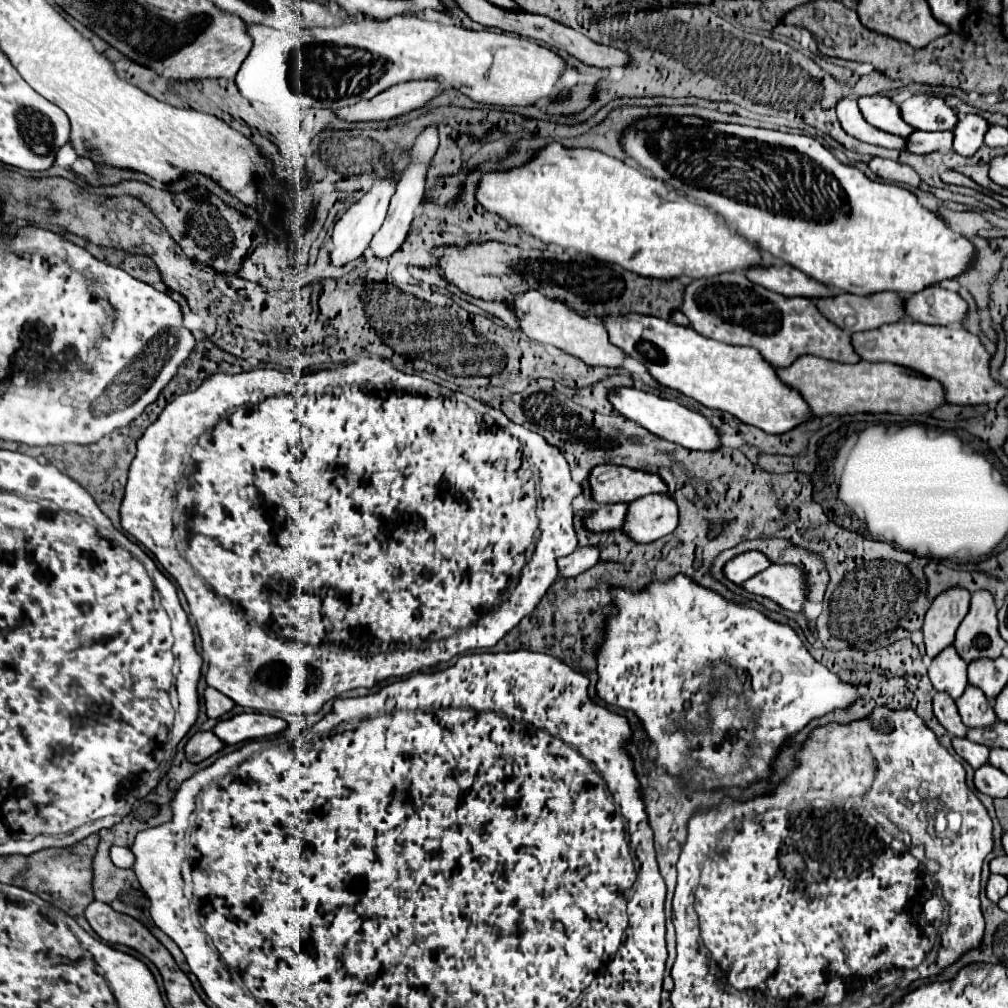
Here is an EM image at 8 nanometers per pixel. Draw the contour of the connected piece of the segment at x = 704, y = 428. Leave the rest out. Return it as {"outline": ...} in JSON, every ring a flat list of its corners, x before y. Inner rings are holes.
{"outline":[[627,387,613,391,609,395,609,401,613,403,615,411,619,411,623,417,639,423,641,427,649,429,653,435,659,435,661,439,673,441,685,449,695,449,695,451,719,451,721,449,721,435,719,435,717,427,701,413,691,411,675,401,661,399,661,397,645,393,641,389,627,389]]}

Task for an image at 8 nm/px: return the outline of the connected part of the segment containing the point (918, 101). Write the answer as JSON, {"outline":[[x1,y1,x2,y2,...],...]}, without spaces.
{"outline":[[925,93,901,101,899,109,901,117,919,131,951,131,957,125,957,113,943,99]]}

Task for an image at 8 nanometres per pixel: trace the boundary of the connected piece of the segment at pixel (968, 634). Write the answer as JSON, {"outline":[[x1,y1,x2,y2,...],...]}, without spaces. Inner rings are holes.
{"outline":[[989,591,971,597,971,609,957,629,955,651,967,663,977,659,997,659,1007,643,999,637,997,607]]}

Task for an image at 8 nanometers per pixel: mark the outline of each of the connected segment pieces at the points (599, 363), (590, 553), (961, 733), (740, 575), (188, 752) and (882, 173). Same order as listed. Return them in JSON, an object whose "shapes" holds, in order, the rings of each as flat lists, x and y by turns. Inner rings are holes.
{"shapes":[[[535,289,523,293,515,301,511,311,519,319,523,333,527,333,529,337,533,337,535,341,539,341,543,345,557,347,557,349,581,359,583,363,587,363,591,367,615,367,617,369,623,365,623,361,627,357,619,347,609,343,609,335,607,335,603,321,599,321,595,317,581,317,575,311,571,311,567,305,563,305,561,301,551,301]],[[581,547,575,549,571,555,559,559,559,577,575,577,591,569,599,561,599,549,597,547]],[[935,693,933,697,933,711,935,717,939,719,939,723,953,735,953,737,965,737,967,735,967,727,963,725,955,701,951,697,947,697,947,693]],[[749,551,749,553,741,553,739,557,731,559,725,563,723,567,723,575,733,581,733,583,743,583,747,581,749,577,757,575,759,571,767,569,771,563,769,559,763,555,763,553,755,553,755,551]],[[199,731,199,733,195,733,187,741,187,745,185,745,185,757,191,763,201,763,207,757,215,755,217,751,221,751,221,749,223,749,223,743,215,737,215,733,211,733,211,731]],[[873,157,869,161,869,169,879,175,881,179,885,181,891,181,891,183,905,183,905,185,911,185,911,187,919,187,919,175,907,167,907,165,901,165,901,163,895,163,891,159,881,159,881,157]]]}

